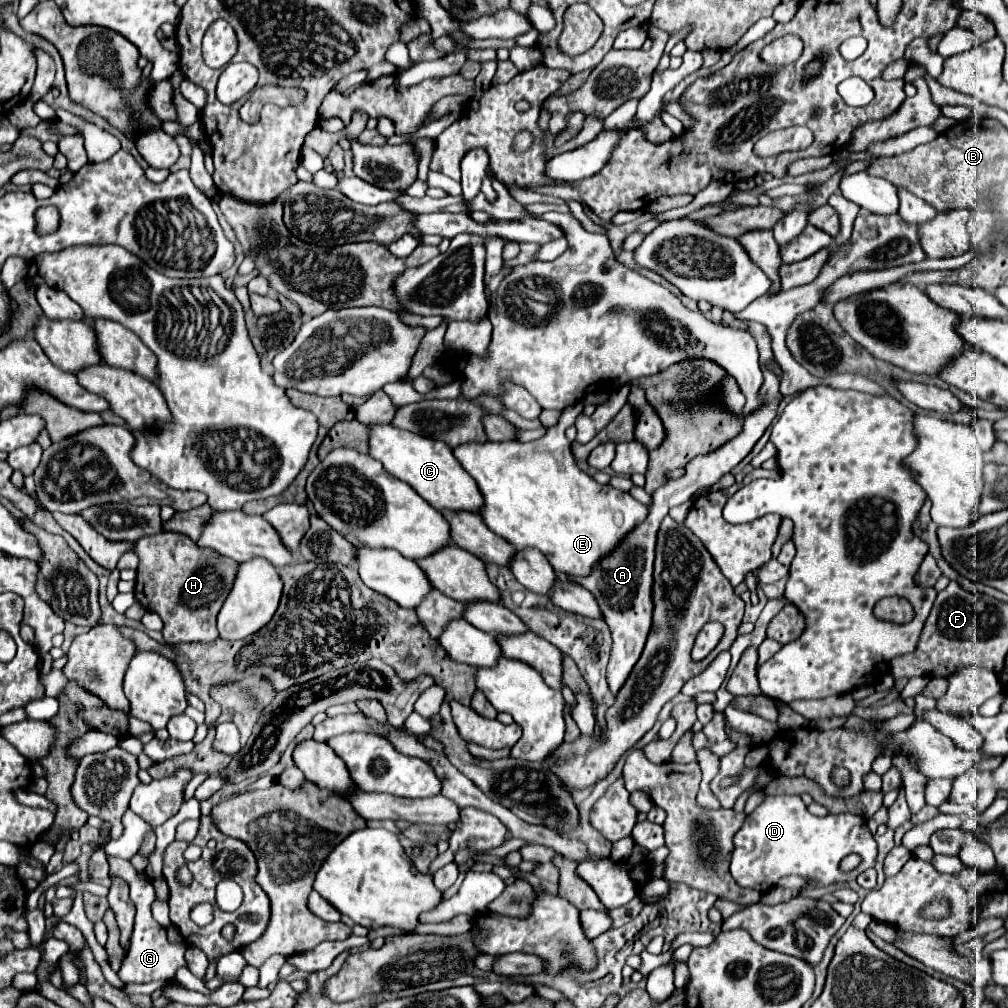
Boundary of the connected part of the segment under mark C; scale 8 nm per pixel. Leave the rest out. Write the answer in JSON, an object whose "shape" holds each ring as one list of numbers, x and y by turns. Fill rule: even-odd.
{"shape":[[377,424,371,426,369,456,379,460,391,476,407,482,423,500,427,500,439,512,465,510,479,514,485,506,479,486,475,486,475,480,465,472,461,462,455,458,453,448,449,444,443,444,441,440,393,428,391,424]]}

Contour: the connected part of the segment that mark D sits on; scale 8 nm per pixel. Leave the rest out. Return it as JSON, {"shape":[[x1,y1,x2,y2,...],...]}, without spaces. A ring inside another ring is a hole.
{"shape":[[785,794,783,796,767,796,745,818,745,824,735,834,733,844,735,844,735,850,731,856,731,874,733,874,735,882,743,888,753,888,761,894,775,888,777,882,789,874,809,878,813,882,813,888,827,888,837,882,853,882,861,872,865,872,867,868,873,868,875,858,877,858,877,842,875,842,871,830,867,828,867,820,863,816,845,812,845,814,827,814,821,818,821,816,809,814,807,806,803,804,803,800,799,796,785,796],[851,852,863,856,861,872,847,872,845,874,839,870,839,862]]}

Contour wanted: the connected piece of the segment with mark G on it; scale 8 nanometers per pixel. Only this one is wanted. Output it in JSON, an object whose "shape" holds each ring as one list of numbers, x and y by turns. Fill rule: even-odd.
{"shape":[[147,882,145,884,145,898,135,898,135,924,133,934,129,940,129,950,125,956,125,970,119,970,119,978,123,982,153,982,153,980,165,980,167,976,175,976,175,970,185,964,185,944,169,944,165,936,165,928,151,916,151,902,155,900,155,890]]}

